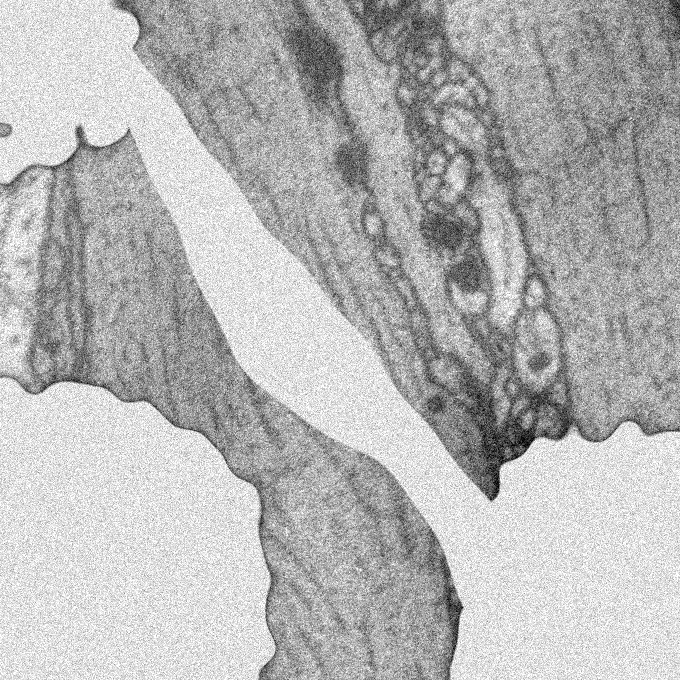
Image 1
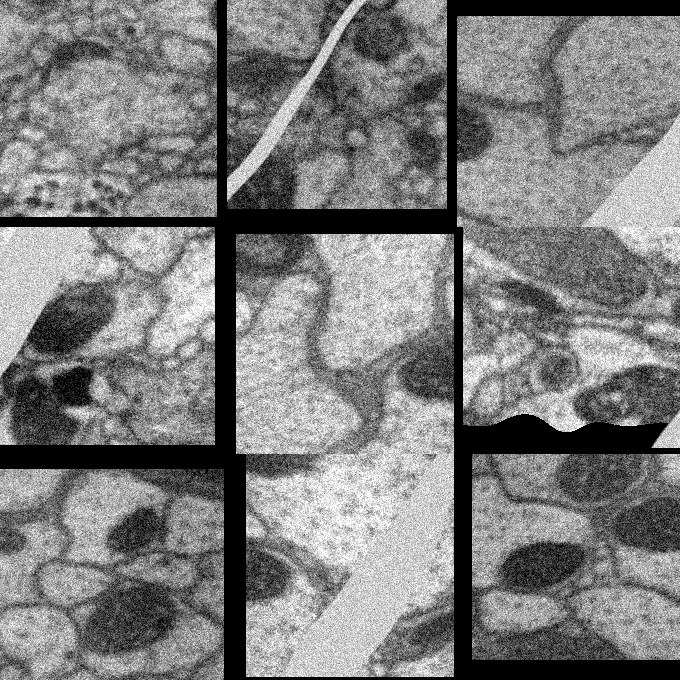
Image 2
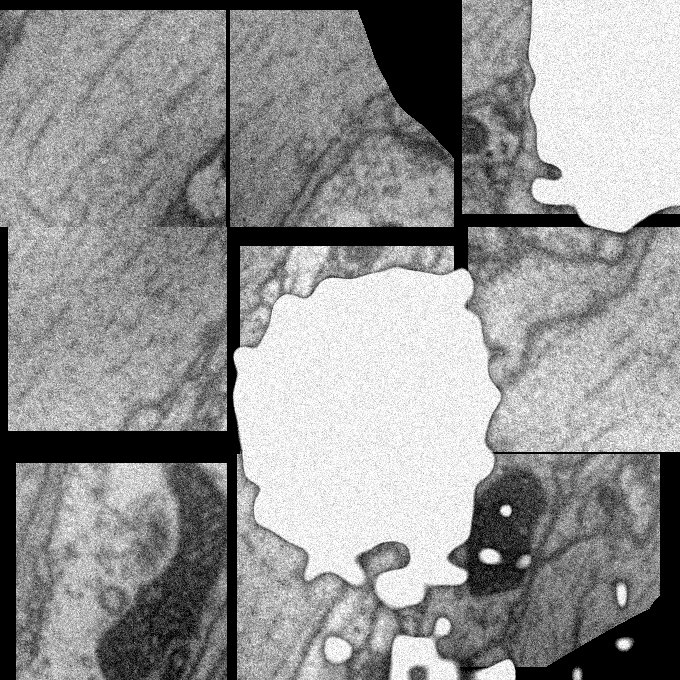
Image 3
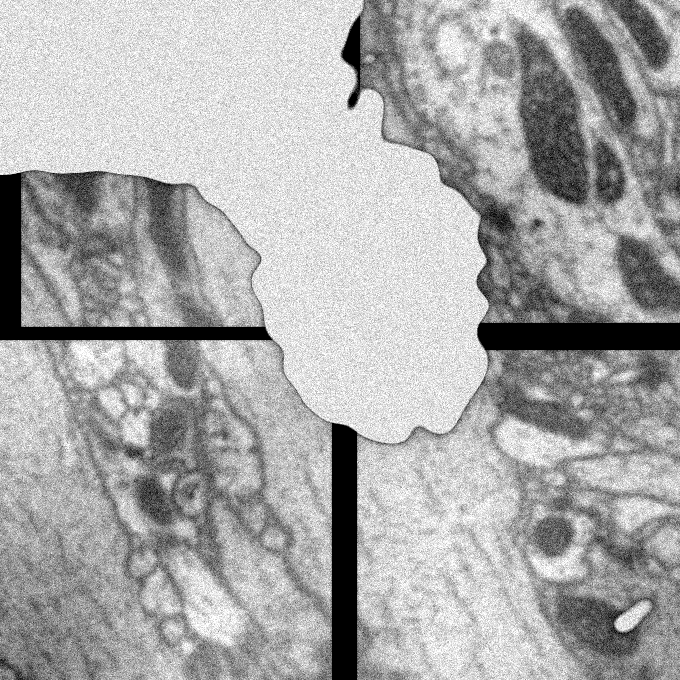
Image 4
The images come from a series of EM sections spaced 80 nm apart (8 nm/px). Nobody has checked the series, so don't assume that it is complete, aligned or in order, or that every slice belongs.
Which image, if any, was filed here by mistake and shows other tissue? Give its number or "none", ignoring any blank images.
2

